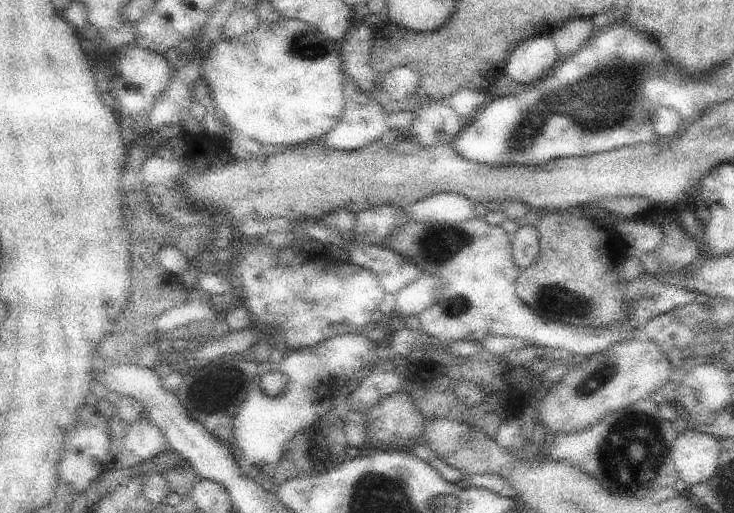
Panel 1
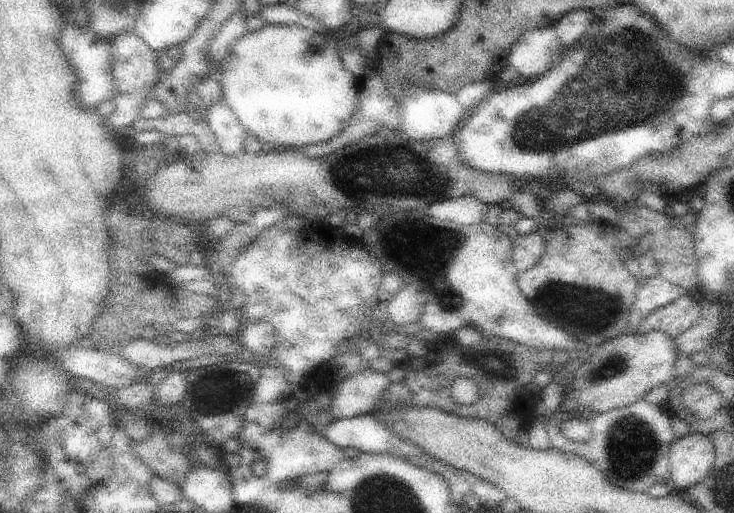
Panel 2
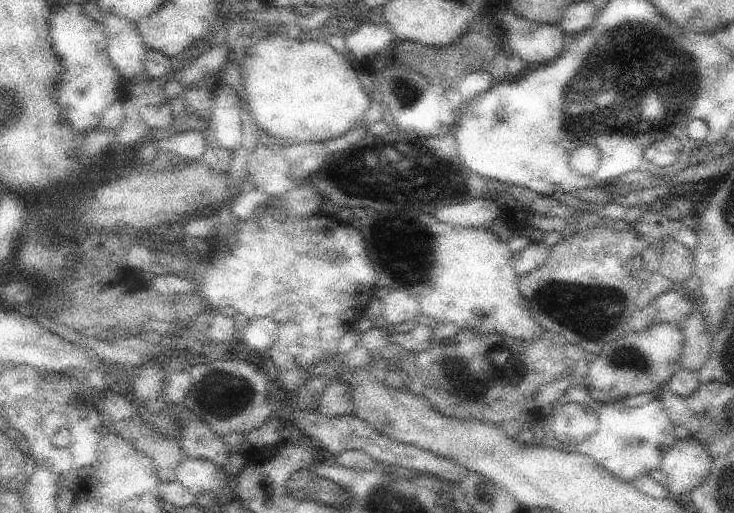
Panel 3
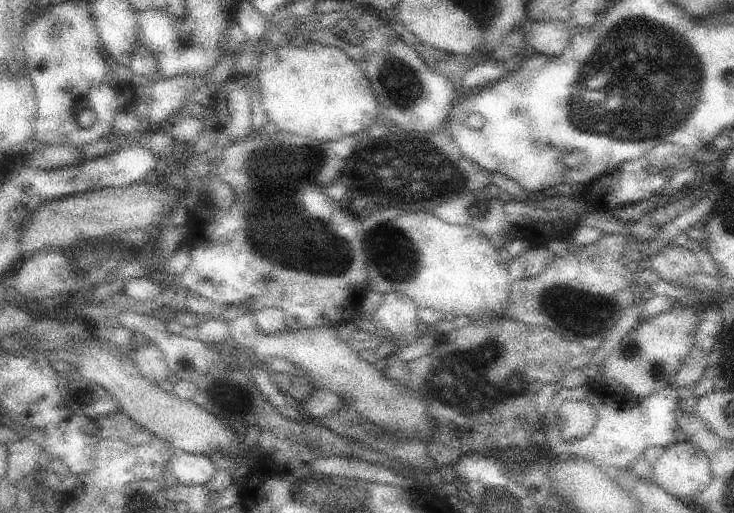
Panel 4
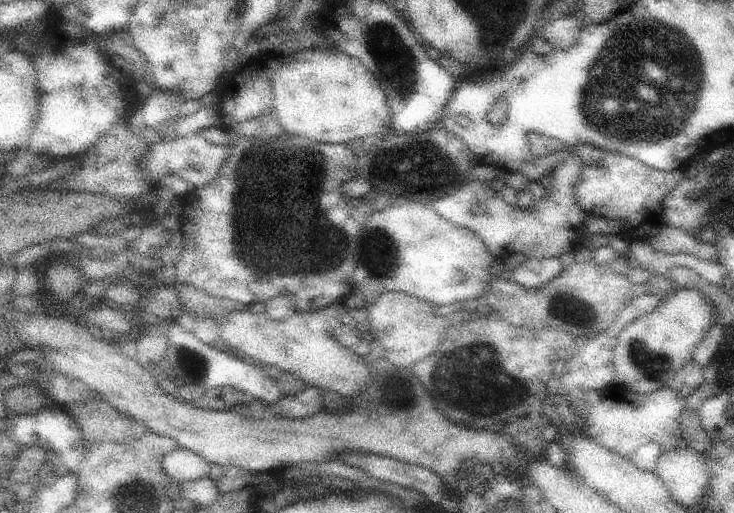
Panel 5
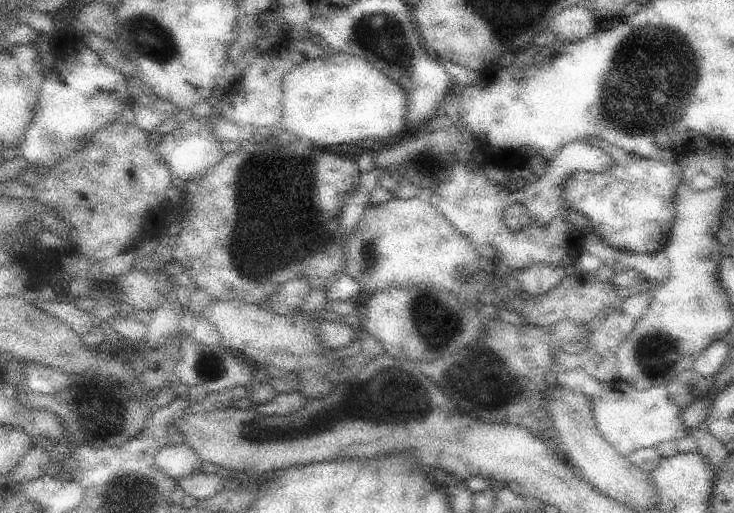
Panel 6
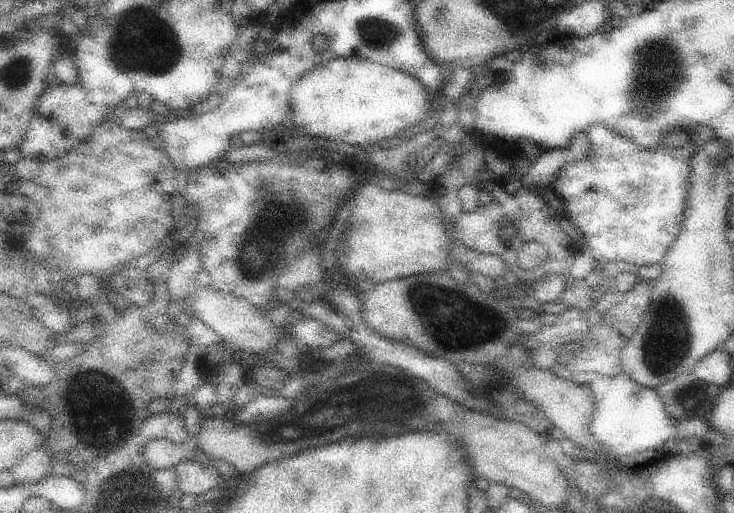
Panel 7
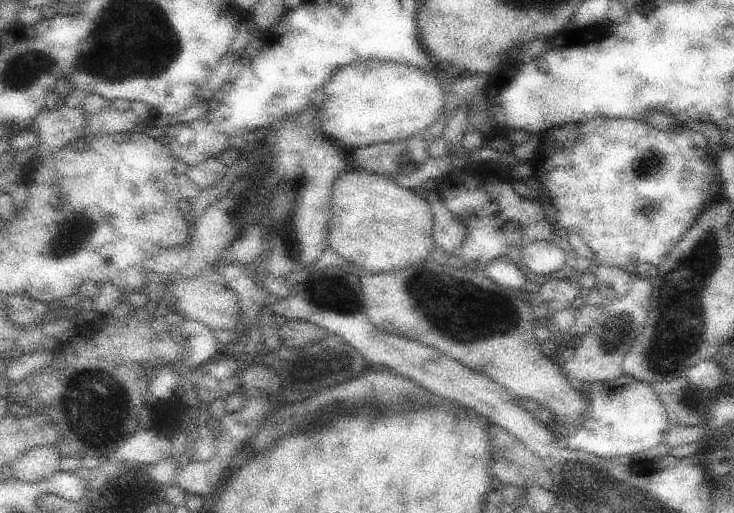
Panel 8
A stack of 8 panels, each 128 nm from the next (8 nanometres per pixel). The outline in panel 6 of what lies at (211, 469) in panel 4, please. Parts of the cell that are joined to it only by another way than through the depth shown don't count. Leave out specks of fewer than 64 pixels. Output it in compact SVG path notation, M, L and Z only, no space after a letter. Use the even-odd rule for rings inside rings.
M186 443L174 446L162 446L156 454L156 464L160 466L170 478L176 482L180 478L186 478L192 472L202 471L203 462L201 458Z

